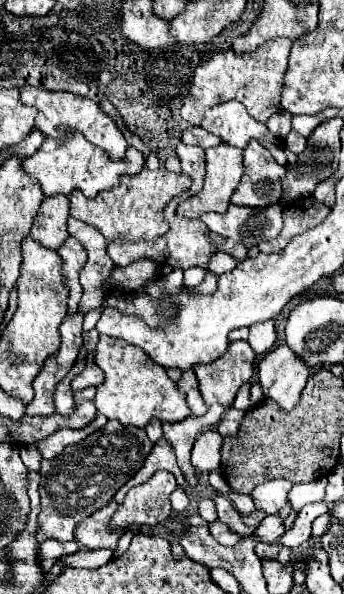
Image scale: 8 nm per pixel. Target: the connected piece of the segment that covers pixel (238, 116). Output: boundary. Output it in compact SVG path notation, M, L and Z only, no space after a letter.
M237 101L209 109L209 113L205 113L205 121L201 123L201 127L219 135L227 145L241 149L249 143L249 139L257 139L263 147L271 151L273 159L279 165L287 165L283 143L277 141L263 123L255 121L247 113L247 109Z

